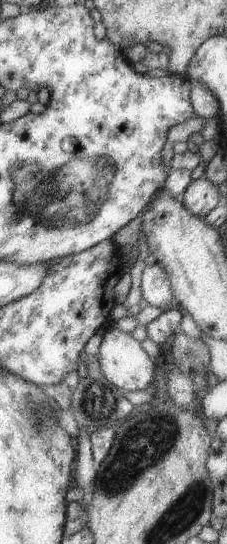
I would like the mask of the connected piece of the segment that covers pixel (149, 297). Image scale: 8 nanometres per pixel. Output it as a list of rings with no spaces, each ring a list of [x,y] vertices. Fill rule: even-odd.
[[[156,261],[147,264],[143,270],[141,289],[142,301],[146,305],[150,304],[162,308],[165,303],[169,303],[173,299],[170,277]]]

